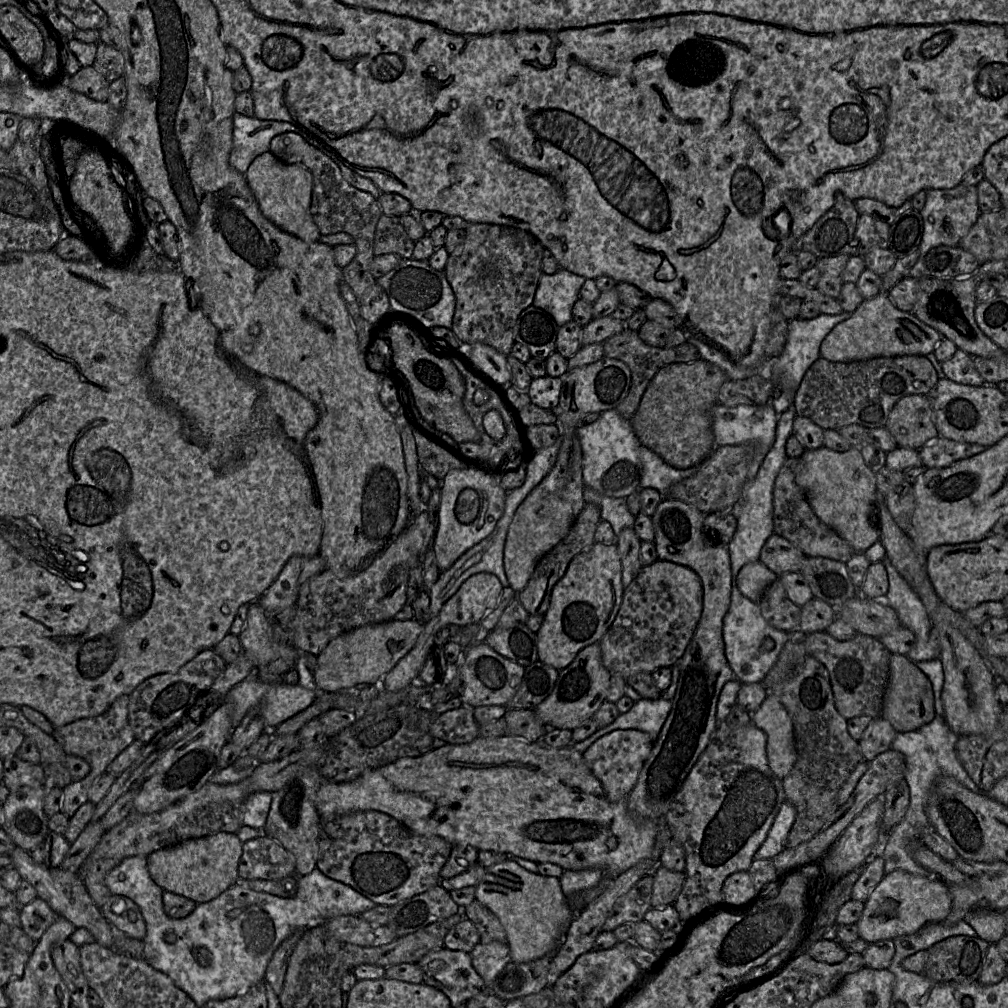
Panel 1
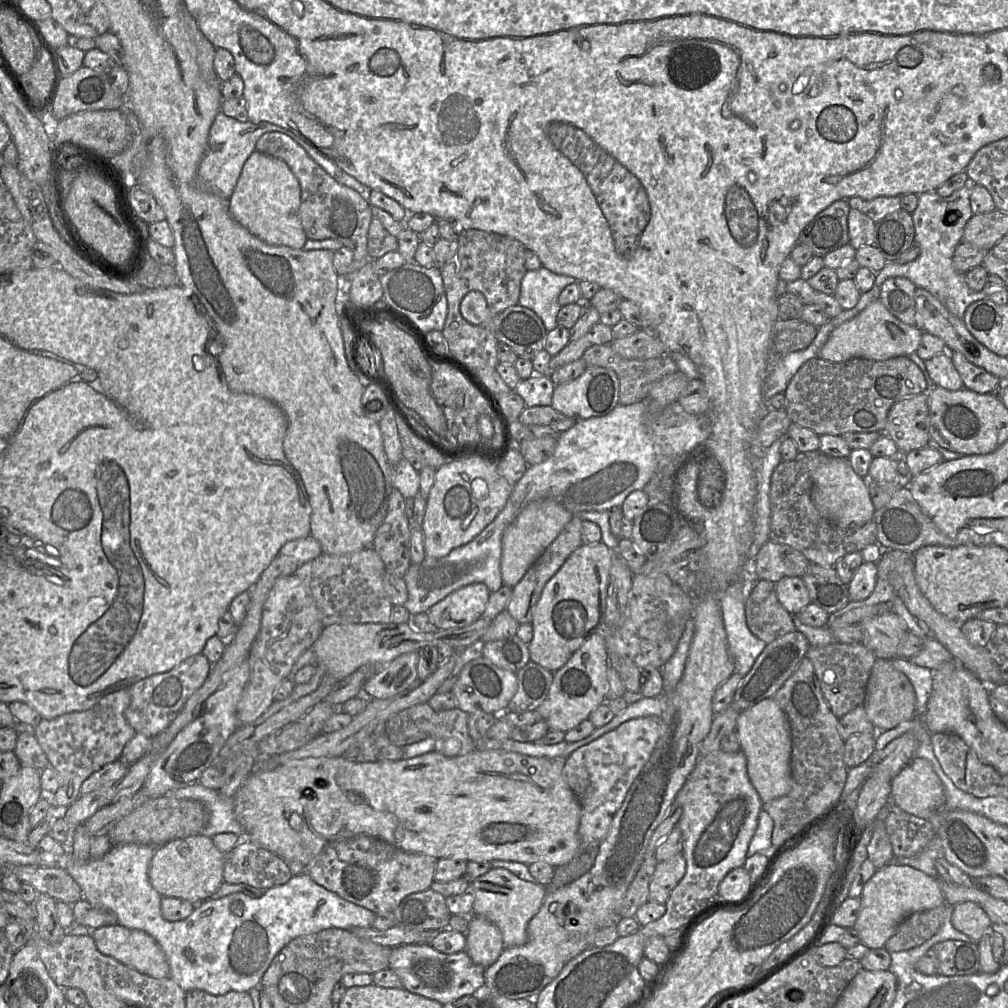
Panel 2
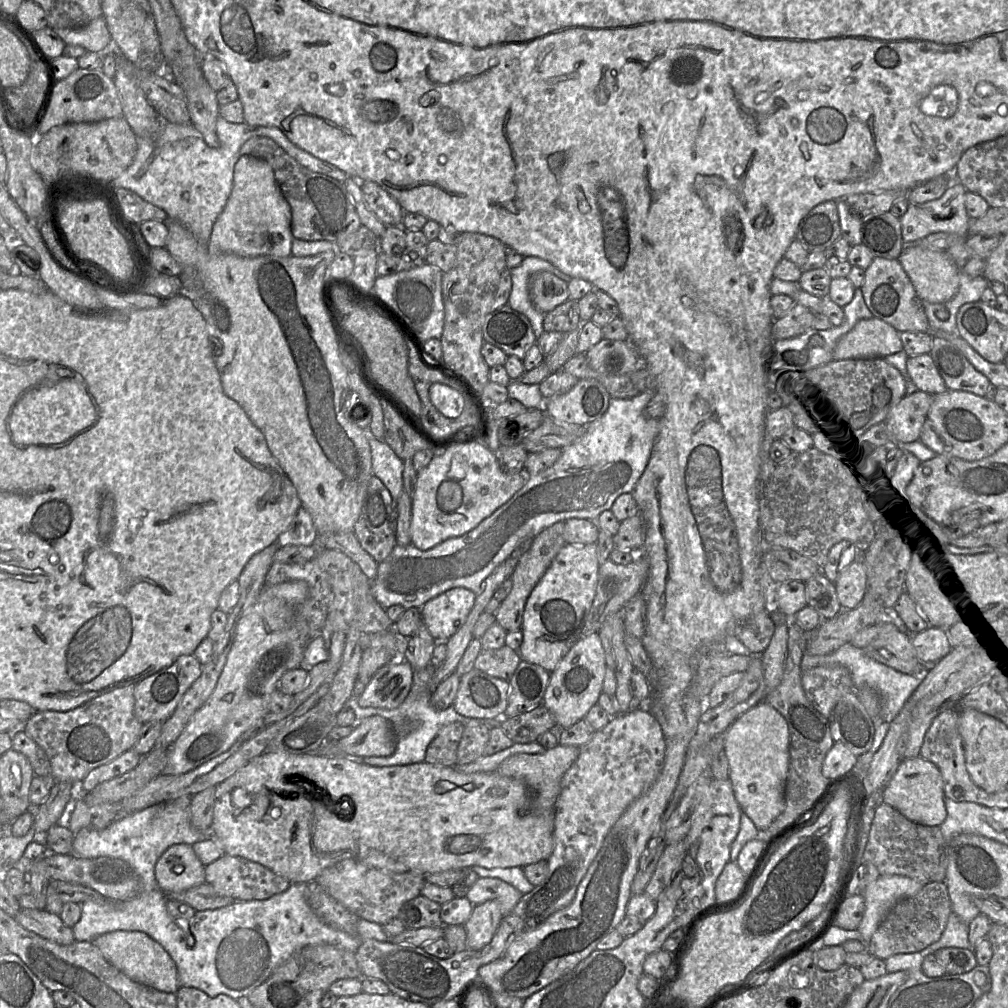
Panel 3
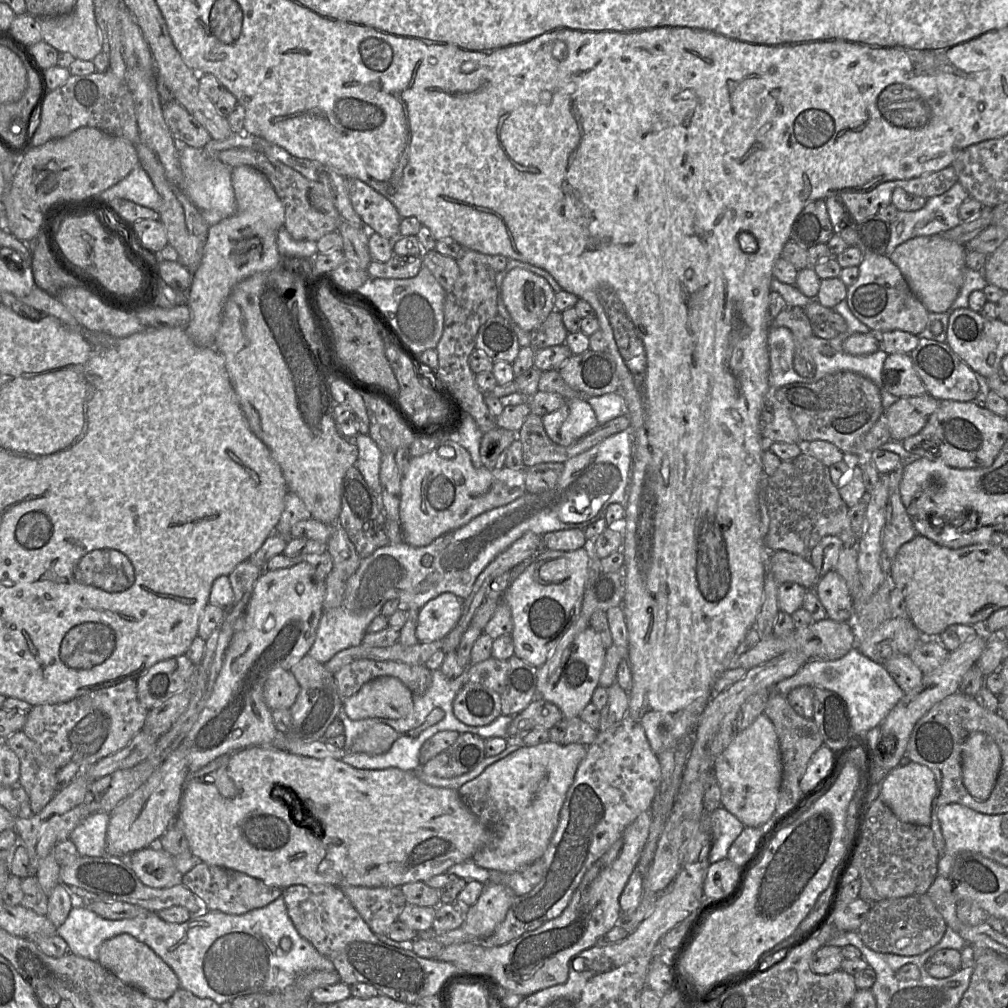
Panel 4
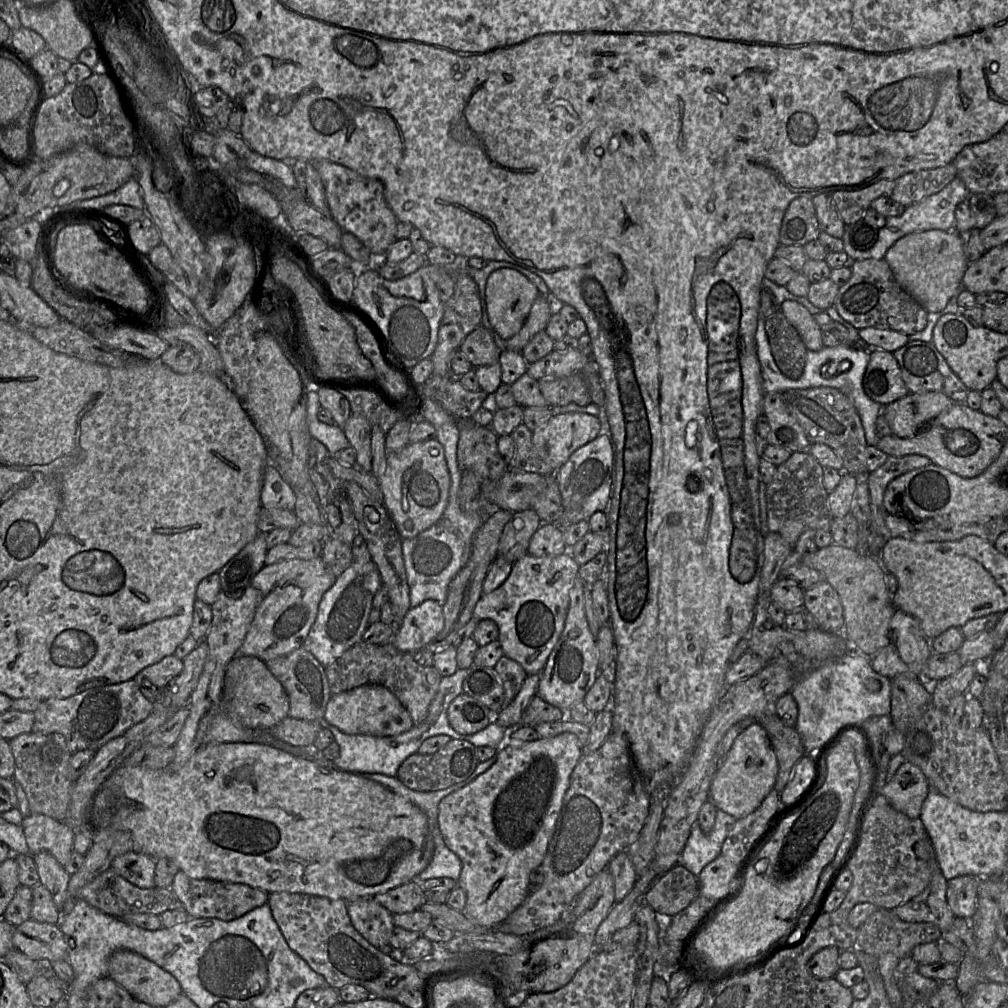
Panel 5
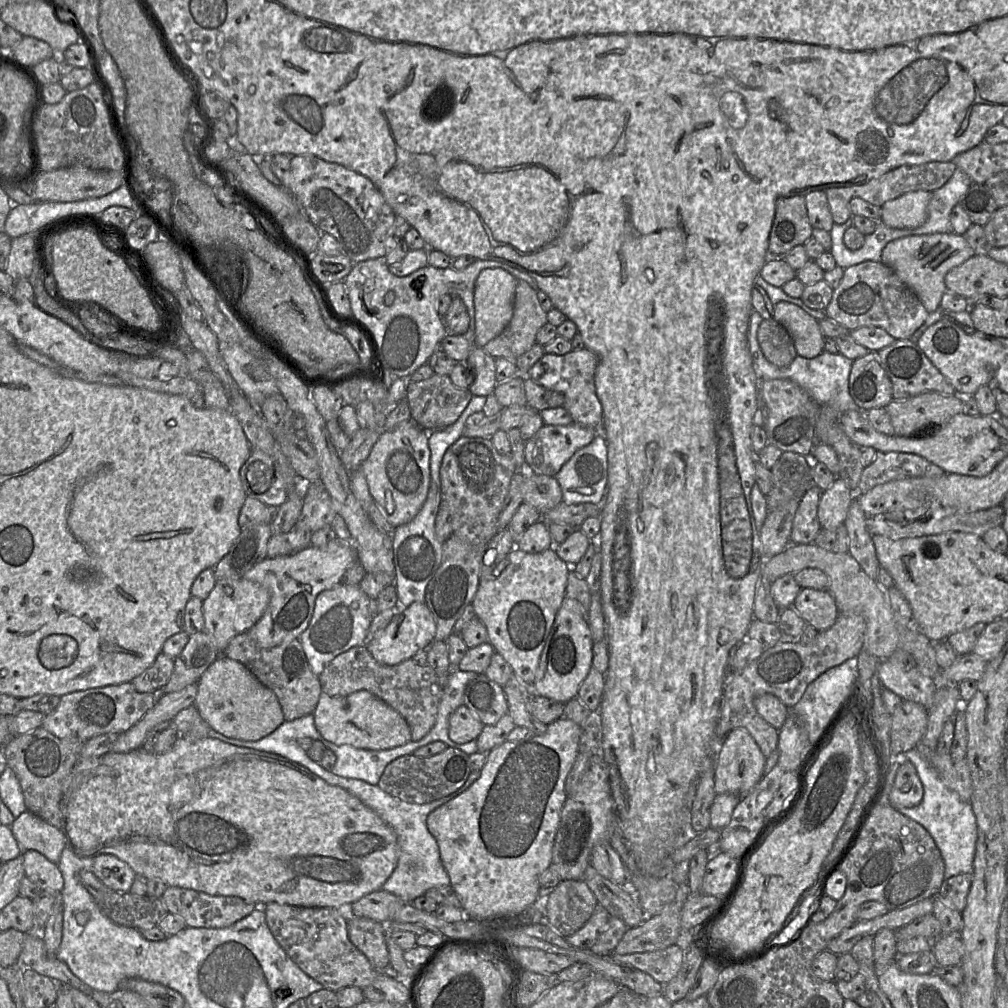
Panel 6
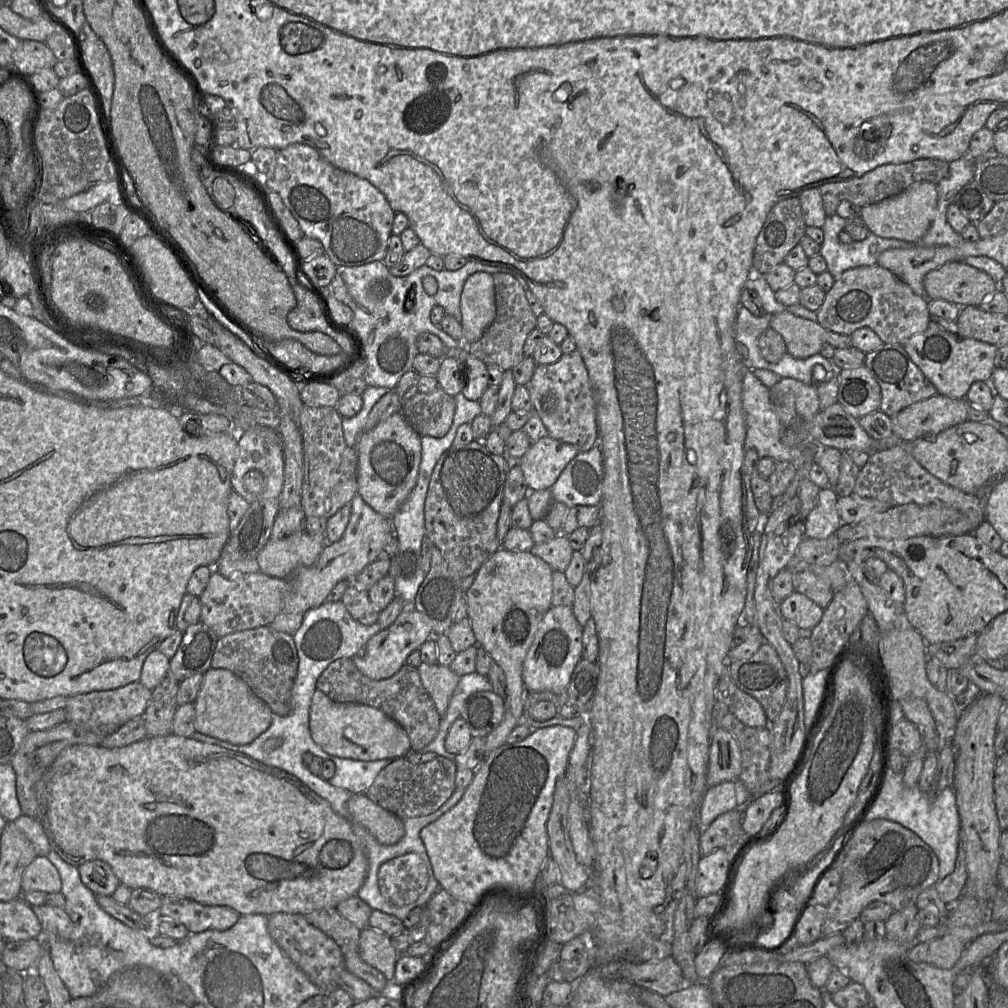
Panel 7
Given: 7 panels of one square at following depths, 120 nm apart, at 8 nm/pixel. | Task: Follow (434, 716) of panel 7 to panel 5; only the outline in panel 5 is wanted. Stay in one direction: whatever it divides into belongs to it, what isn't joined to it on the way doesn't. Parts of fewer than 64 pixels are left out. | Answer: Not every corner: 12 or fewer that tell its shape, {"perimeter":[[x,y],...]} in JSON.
{"perimeter":[[359,641],[328,667],[332,694],[389,689],[414,725],[442,676],[390,643]]}

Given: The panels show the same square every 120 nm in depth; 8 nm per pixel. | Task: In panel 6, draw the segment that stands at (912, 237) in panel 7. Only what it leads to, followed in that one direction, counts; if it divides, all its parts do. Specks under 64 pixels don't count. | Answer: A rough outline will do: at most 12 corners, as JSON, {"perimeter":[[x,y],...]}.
{"perimeter":[[932,192],[905,193],[881,206],[888,227],[913,229],[927,219]]}

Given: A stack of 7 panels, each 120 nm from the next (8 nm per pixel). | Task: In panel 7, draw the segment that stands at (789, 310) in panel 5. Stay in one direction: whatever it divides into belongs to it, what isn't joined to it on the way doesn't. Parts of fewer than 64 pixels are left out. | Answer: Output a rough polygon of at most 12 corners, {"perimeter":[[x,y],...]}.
{"perimeter":[[787,311],[770,326],[797,359],[820,353],[827,330]]}

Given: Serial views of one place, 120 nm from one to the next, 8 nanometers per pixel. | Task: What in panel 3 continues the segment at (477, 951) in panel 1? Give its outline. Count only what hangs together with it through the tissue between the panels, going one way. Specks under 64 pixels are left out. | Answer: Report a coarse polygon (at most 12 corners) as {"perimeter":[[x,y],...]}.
{"perimeter":[[498,901],[474,905],[464,923],[467,949],[489,944],[502,918]]}

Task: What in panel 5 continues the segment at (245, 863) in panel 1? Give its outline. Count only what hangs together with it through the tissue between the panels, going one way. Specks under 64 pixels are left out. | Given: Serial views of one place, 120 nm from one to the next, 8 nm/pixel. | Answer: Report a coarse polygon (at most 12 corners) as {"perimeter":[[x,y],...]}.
{"perimeter":[[175,874],[190,918],[232,921],[267,903],[241,883]]}

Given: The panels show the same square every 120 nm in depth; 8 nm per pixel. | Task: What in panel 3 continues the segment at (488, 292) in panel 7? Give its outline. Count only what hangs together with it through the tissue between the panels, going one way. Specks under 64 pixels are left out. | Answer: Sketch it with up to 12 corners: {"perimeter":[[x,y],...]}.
{"perimeter":[[548,272],[529,280],[534,307],[548,313],[569,300],[565,281]]}

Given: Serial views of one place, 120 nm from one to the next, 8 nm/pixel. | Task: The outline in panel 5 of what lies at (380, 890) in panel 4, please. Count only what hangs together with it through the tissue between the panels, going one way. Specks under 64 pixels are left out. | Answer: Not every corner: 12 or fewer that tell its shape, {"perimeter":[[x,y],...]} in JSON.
{"perimeter":[[373,897],[347,901],[354,928],[388,947],[393,914]]}

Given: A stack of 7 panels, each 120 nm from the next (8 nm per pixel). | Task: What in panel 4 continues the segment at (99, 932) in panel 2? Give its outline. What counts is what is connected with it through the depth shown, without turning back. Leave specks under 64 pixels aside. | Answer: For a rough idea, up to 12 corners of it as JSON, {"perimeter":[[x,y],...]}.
{"perimeter":[[129,934],[105,941],[98,962],[152,999],[181,988],[174,971]]}

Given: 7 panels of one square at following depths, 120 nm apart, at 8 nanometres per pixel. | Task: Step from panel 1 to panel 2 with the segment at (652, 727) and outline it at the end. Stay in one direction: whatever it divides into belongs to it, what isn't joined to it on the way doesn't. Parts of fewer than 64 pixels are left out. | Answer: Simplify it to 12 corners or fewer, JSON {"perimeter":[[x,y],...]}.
{"perimeter":[[662,694],[642,697],[586,738],[567,743],[561,757],[566,759],[579,747],[595,740],[625,721],[661,716]]}

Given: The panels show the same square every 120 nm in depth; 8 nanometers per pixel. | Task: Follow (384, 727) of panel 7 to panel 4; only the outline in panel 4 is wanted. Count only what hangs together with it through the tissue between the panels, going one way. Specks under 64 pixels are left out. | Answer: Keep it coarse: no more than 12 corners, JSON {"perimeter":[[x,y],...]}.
{"perimeter":[[380,677],[344,700],[351,720],[400,719],[413,694]]}

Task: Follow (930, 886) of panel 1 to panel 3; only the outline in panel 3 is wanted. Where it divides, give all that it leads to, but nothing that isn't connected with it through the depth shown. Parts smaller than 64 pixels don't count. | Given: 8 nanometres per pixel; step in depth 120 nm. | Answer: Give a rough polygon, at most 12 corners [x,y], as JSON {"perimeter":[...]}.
{"perimeter":[[879,876],[861,894],[858,931],[868,944],[888,912],[923,884]]}

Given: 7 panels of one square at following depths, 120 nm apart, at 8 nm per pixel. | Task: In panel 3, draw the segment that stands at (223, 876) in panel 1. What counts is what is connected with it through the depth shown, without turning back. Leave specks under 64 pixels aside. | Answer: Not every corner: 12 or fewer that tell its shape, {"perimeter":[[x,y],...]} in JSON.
{"perimeter":[[190,844],[168,847],[154,874],[167,895],[205,883]]}

